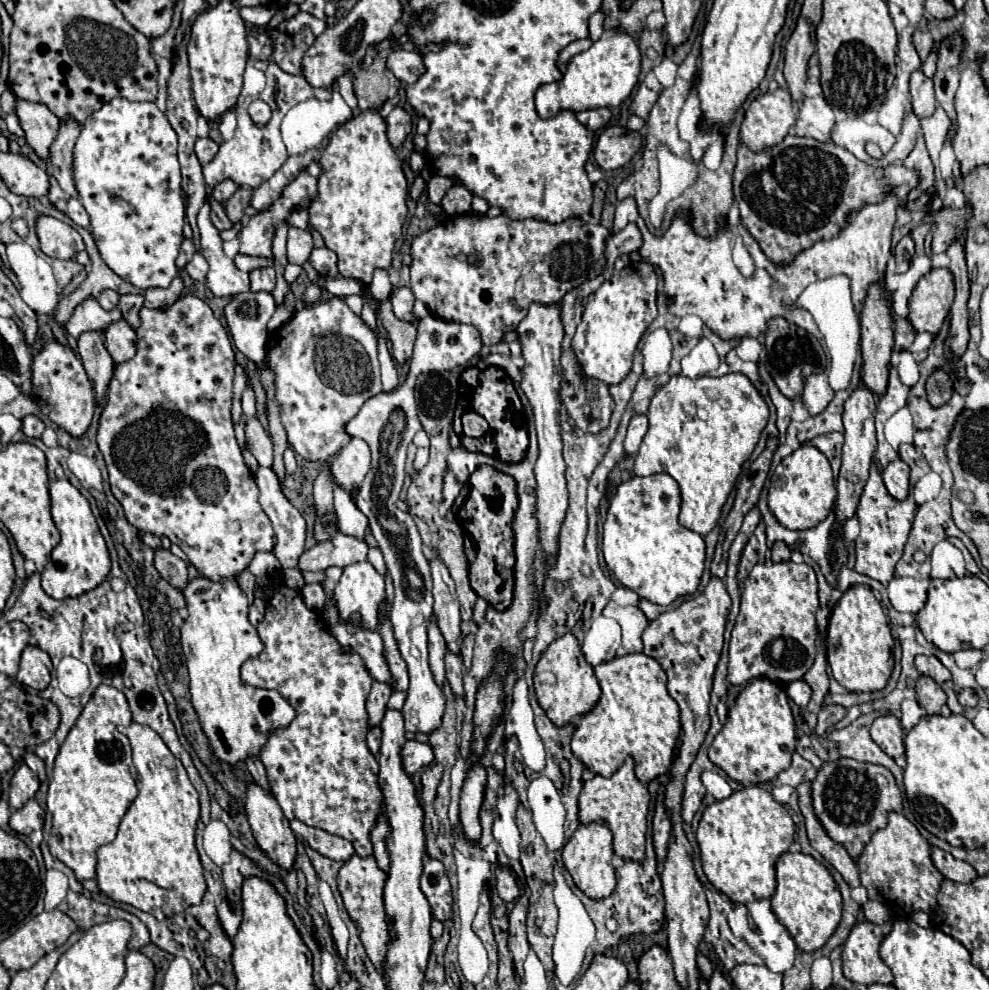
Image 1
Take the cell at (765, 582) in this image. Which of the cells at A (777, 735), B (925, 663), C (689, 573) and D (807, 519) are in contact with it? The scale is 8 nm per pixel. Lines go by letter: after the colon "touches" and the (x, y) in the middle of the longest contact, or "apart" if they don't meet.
A: touches (767, 678)
B: apart
C: apart
D: apart

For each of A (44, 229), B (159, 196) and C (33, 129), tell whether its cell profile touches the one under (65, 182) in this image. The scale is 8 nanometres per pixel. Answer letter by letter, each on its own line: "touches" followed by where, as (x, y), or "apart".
A: apart
B: touches (73, 165)
C: touches (54, 142)

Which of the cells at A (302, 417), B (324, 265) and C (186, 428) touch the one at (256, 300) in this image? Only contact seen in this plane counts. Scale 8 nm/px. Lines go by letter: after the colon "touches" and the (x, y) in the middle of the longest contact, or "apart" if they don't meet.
A: touches (265, 348)
B: apart
C: touches (231, 341)

